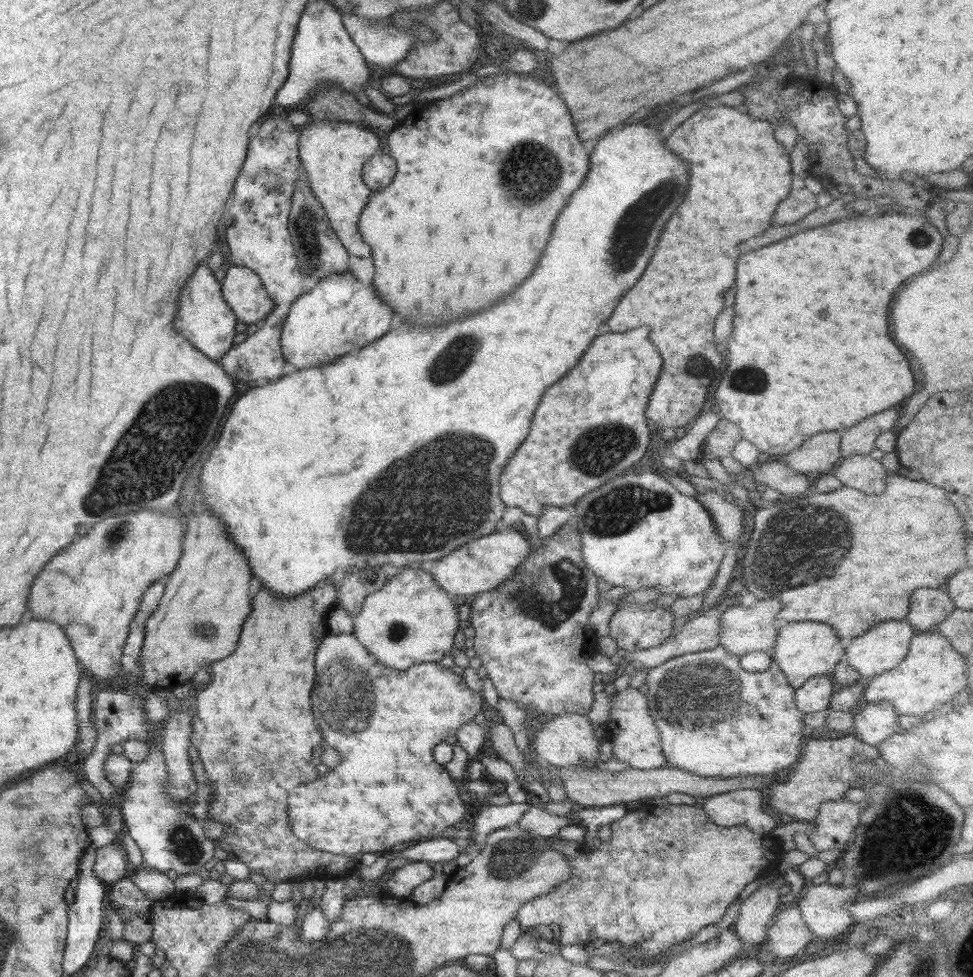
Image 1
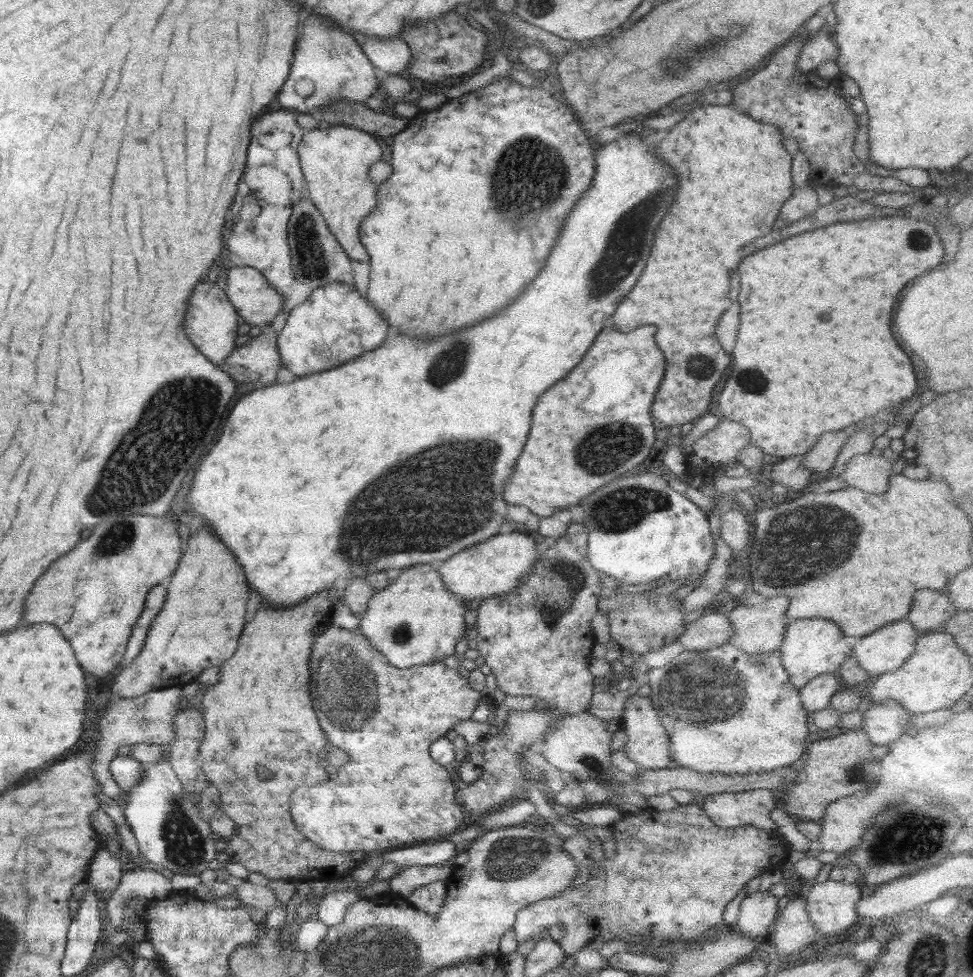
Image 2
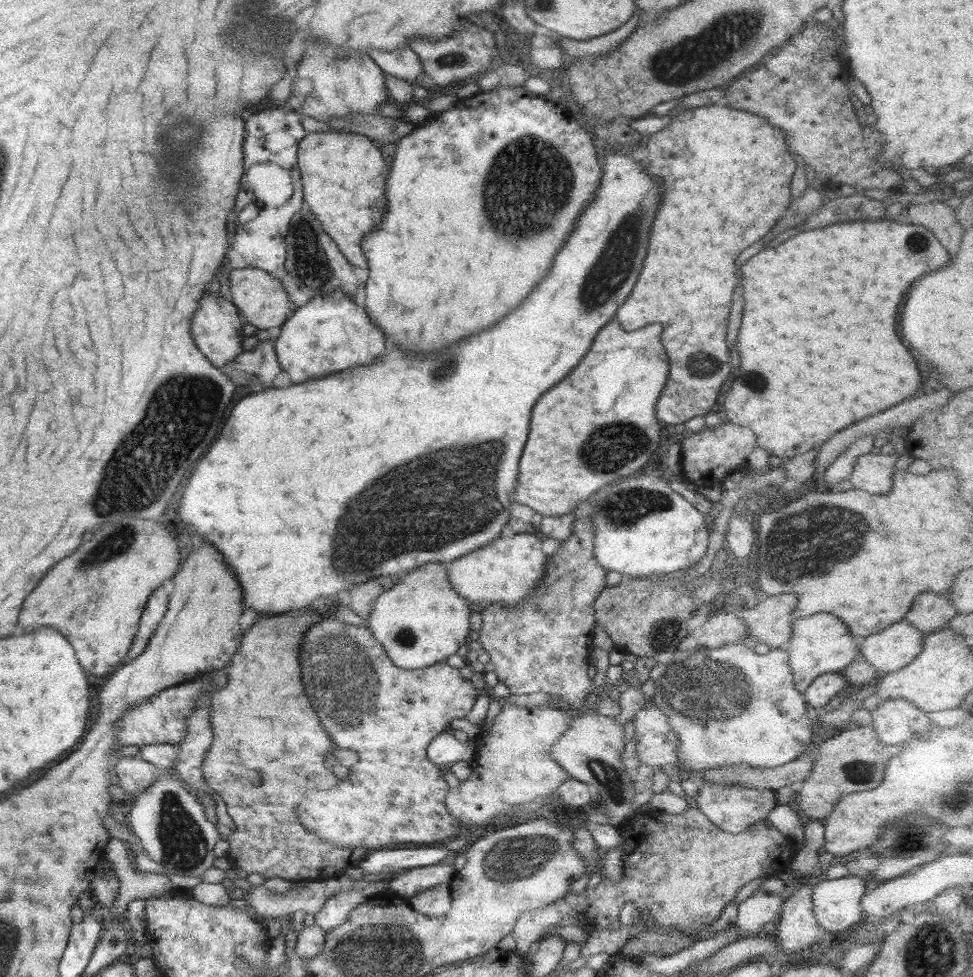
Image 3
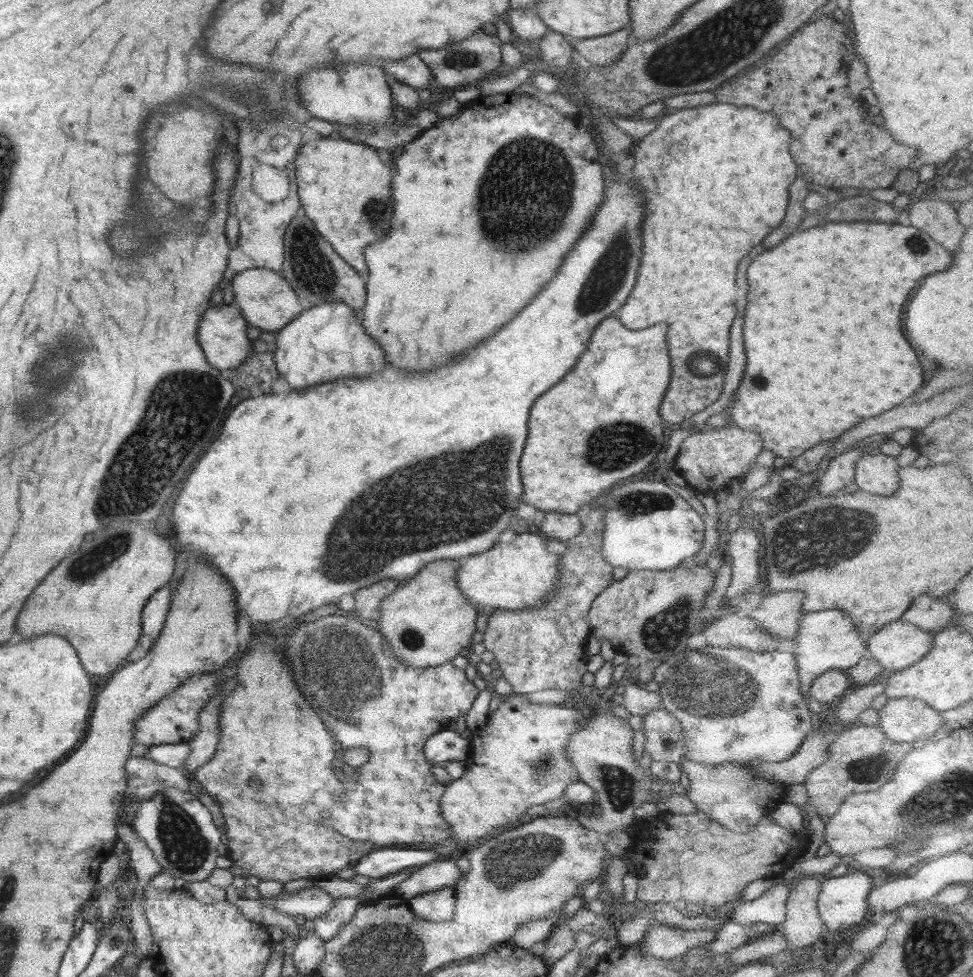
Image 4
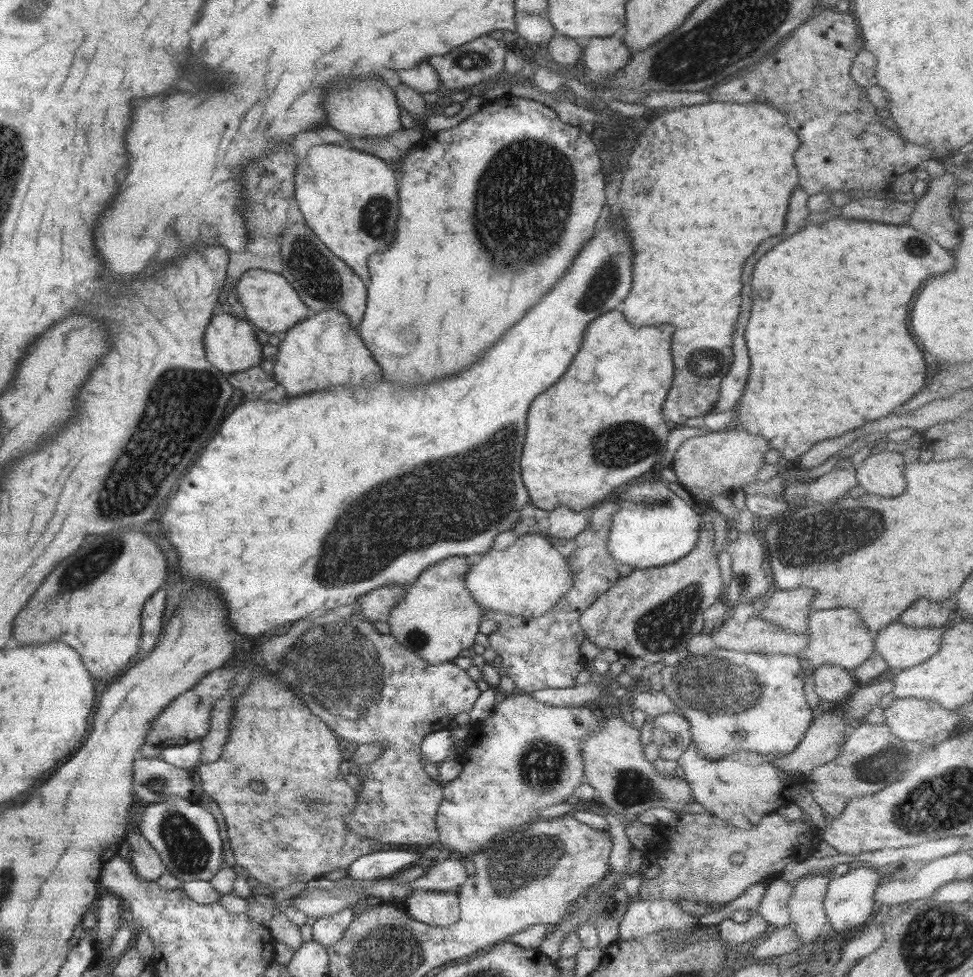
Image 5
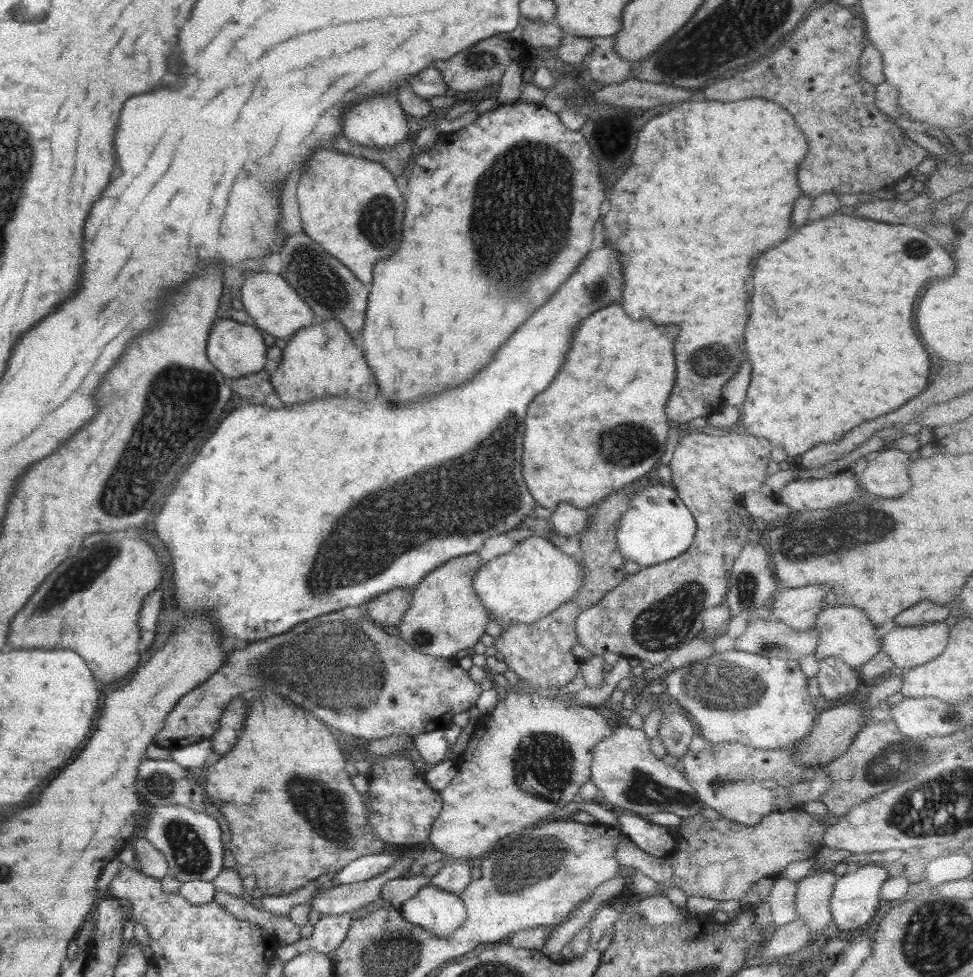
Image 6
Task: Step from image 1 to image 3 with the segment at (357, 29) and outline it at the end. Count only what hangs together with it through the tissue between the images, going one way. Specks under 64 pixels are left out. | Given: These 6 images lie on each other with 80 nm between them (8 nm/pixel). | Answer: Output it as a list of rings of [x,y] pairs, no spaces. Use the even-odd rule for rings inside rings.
[[[402,48],[400,52],[370,52],[372,60],[381,68],[384,74],[404,79],[411,85],[422,76],[423,68],[416,52],[410,48]]]

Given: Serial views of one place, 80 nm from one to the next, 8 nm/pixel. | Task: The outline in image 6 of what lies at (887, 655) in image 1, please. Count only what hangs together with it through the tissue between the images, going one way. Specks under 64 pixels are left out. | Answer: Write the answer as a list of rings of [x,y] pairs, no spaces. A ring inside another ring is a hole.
[[[945,621],[913,627],[896,626],[880,638],[881,648],[894,666],[904,670],[917,667],[945,651],[949,629]]]

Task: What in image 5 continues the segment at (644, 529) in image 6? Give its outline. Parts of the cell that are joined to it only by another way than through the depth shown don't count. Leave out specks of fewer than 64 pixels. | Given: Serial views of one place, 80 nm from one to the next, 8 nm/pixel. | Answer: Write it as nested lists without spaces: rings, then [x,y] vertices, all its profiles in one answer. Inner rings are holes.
[[[660,482],[630,486],[630,488],[626,488],[624,494],[620,494],[612,500],[616,501],[620,508],[613,516],[613,523],[610,533],[608,533],[608,550],[619,565],[629,564],[634,566],[634,569],[645,569],[675,563],[676,560],[684,558],[695,547],[697,540],[700,538],[702,526],[699,514]]]

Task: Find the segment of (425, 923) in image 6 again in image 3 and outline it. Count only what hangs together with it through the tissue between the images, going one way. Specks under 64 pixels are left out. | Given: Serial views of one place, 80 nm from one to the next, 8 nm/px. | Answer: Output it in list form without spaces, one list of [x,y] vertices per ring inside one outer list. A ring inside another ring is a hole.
[[[448,884],[436,885],[430,890],[418,892],[407,901],[416,912],[437,919],[444,918],[452,906],[452,897]]]

